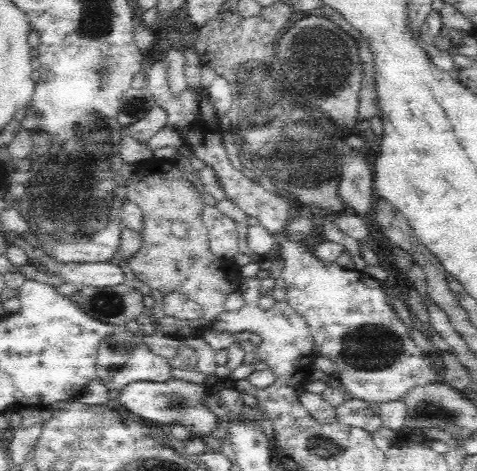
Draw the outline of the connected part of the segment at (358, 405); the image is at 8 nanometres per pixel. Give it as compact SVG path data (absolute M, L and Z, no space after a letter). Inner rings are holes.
M347 396L333 409L335 409L335 420L344 425L364 428L371 433L376 432L382 426L379 415L371 412L369 405L363 401Z

